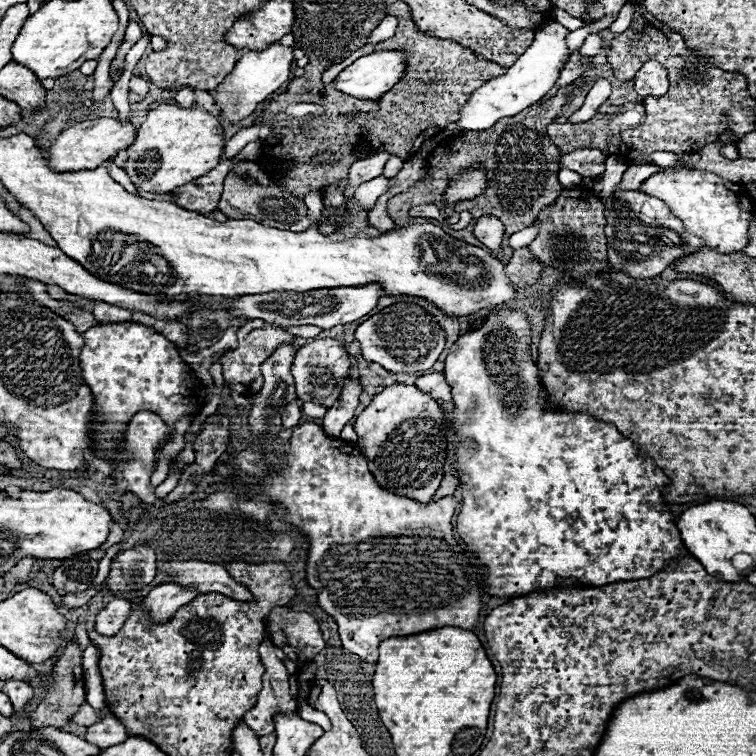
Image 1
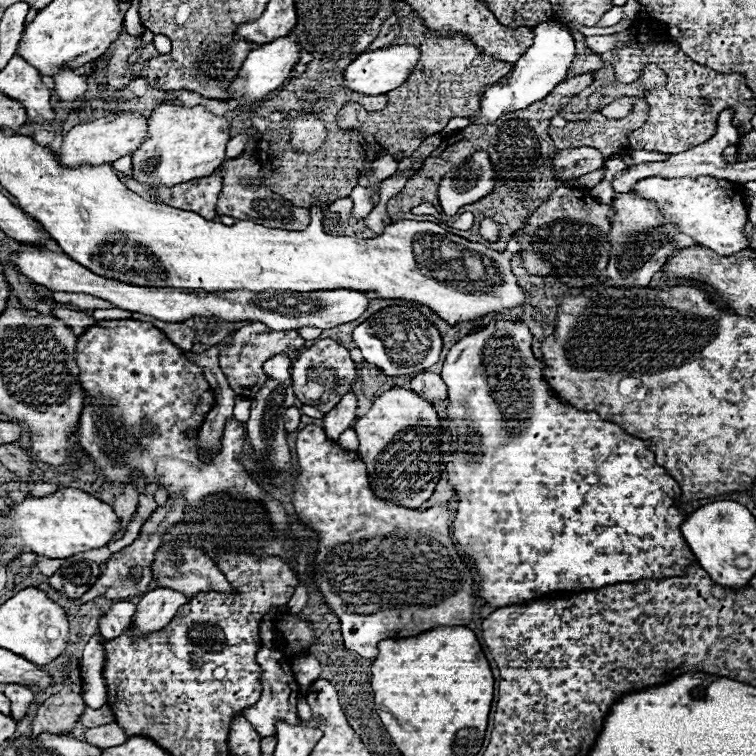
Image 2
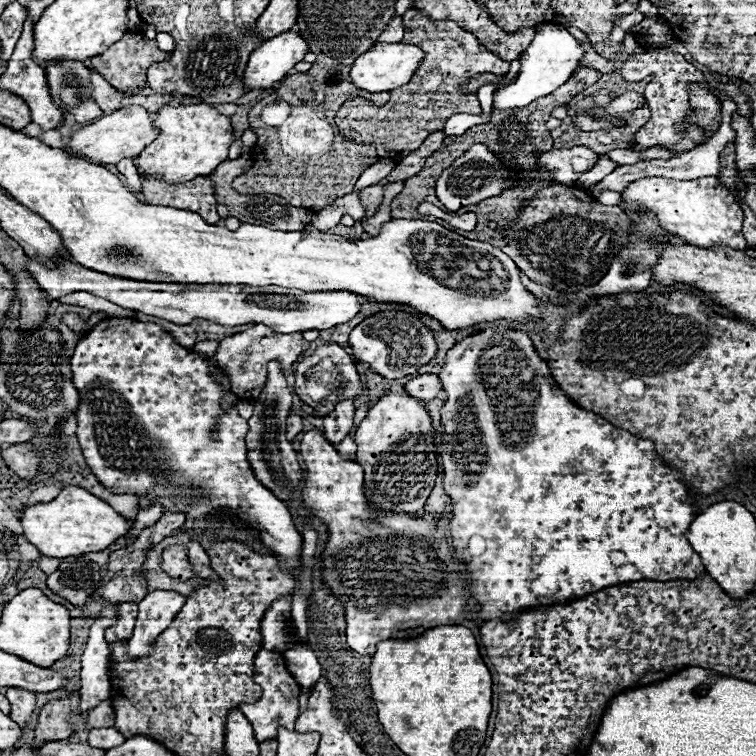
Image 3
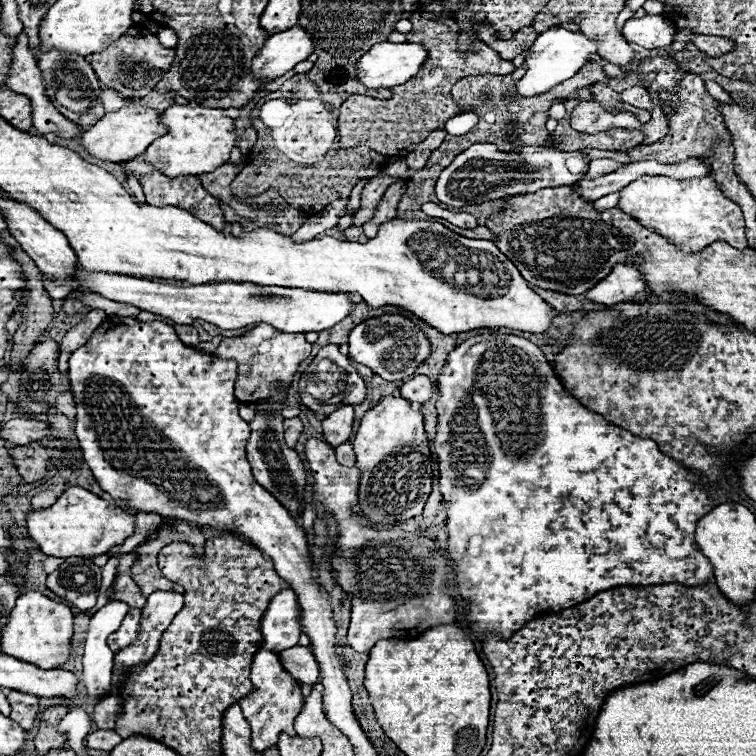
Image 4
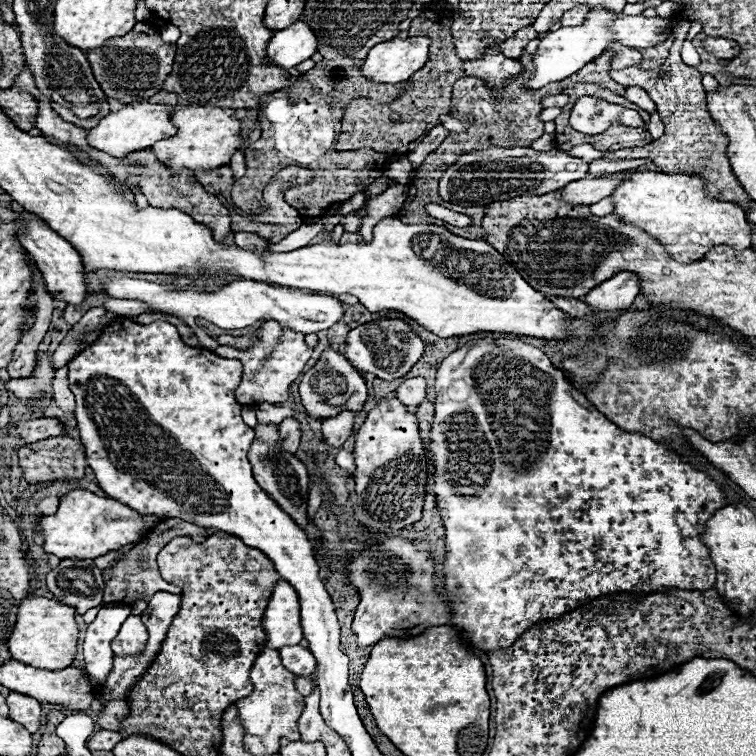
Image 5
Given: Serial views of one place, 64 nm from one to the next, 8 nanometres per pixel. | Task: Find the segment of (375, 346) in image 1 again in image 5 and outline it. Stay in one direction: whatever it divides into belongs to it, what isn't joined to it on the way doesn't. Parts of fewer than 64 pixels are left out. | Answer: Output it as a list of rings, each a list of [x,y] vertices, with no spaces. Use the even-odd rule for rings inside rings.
[[[380,318],[350,330],[344,356],[352,362],[356,370],[372,372],[382,380],[396,380],[406,376],[412,370],[412,366],[422,358],[422,354],[424,354],[424,342],[416,336],[410,324],[398,318]]]

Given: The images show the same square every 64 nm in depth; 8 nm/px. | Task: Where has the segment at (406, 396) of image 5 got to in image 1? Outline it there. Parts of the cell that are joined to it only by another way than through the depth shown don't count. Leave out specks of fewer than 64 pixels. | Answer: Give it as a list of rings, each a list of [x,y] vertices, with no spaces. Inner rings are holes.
[[[432,372],[432,374],[424,374],[416,380],[416,386],[428,394],[432,394],[432,398],[440,400],[440,402],[450,402],[452,394],[450,394],[450,386],[444,378],[442,372]]]

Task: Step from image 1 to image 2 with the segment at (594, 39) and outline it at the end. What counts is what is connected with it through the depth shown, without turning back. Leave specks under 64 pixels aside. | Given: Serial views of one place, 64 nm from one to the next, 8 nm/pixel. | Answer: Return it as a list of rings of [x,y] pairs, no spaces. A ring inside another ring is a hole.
[[[616,34],[614,36],[586,36],[586,46],[594,54],[604,54],[604,52],[616,48],[616,42],[618,42]]]

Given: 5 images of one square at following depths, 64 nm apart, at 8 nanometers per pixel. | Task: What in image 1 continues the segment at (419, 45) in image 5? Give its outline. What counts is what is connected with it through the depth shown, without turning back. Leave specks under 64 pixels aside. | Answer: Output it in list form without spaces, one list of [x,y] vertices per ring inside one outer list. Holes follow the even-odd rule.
[[[400,50],[372,52],[346,66],[332,82],[338,92],[360,100],[380,100],[400,82],[406,70],[406,54]]]

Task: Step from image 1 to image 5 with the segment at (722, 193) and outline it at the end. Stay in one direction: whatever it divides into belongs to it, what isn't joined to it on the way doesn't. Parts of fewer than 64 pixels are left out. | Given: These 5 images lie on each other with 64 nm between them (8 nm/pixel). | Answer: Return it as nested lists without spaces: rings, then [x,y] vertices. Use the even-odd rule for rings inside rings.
[[[636,172],[614,190],[612,198],[614,212],[622,220],[646,230],[680,262],[702,260],[716,244],[726,244],[734,250],[750,248],[750,226],[744,210],[732,202],[712,198],[706,192],[706,182],[698,176]]]

